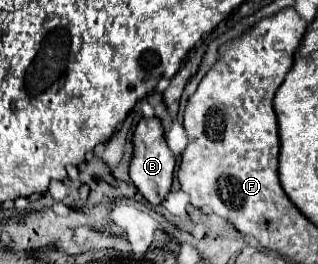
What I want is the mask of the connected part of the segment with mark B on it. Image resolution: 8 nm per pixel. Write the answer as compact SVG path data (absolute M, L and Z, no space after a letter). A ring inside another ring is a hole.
M140 118L134 136L132 136L132 144L134 144L134 154L132 154L132 162L130 162L130 180L136 184L136 188L140 190L140 194L150 202L150 204L160 204L166 194L170 192L172 186L172 178L174 178L174 166L176 166L176 158L170 152L166 138L164 138L164 128L162 122L158 118Z

